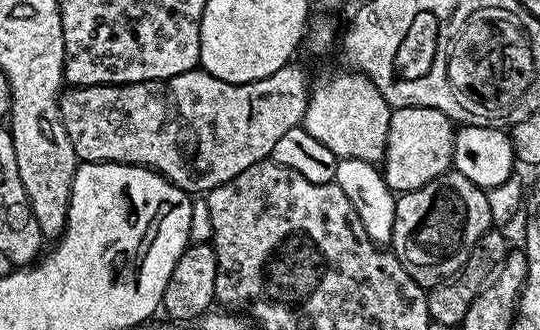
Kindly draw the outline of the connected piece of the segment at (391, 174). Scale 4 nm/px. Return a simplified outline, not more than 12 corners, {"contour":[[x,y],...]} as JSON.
{"contour":[[431,107],[389,114],[383,176],[394,194],[450,172],[454,122]]}

